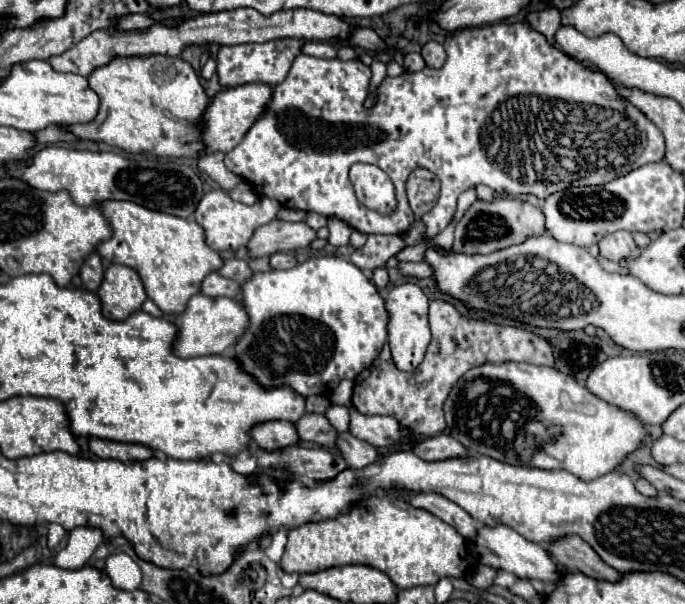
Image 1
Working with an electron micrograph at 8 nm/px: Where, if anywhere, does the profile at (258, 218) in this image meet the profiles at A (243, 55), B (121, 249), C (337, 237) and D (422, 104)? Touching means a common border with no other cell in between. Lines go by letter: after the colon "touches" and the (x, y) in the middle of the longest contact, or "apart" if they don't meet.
A: apart
B: touches (205, 236)
C: apart
D: touches (274, 198)

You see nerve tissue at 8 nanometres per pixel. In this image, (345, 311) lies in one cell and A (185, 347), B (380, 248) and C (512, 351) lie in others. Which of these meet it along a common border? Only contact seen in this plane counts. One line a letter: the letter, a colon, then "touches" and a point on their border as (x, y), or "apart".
A: touches (247, 328)
B: touches (356, 265)
C: touches (371, 363)

